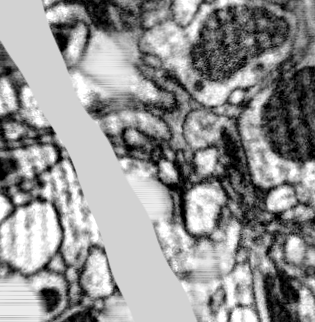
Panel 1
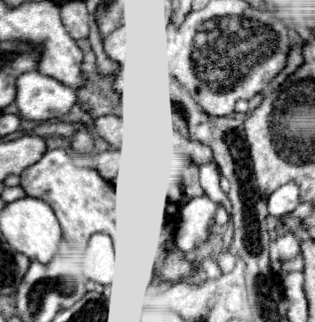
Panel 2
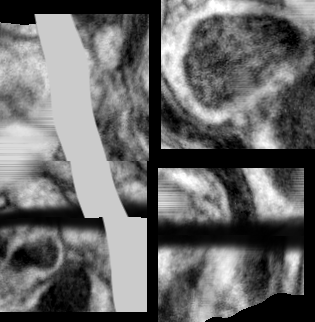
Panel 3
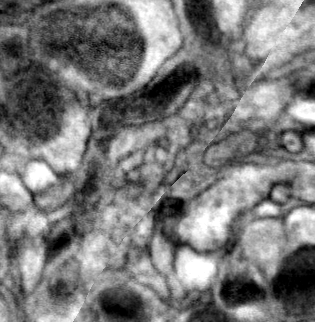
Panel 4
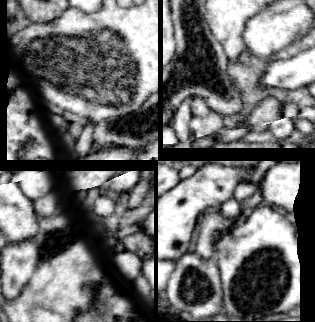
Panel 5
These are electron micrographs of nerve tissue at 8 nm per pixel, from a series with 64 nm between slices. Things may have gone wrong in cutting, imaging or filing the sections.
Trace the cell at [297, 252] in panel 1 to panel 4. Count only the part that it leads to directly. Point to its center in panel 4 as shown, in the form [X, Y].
[34, 223]

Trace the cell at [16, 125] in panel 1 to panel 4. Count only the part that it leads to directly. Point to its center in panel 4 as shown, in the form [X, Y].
[291, 141]

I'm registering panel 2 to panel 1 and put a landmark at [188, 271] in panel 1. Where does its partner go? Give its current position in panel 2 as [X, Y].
[178, 285]

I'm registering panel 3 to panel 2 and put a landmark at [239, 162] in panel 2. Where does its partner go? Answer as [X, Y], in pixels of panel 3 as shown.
[235, 193]

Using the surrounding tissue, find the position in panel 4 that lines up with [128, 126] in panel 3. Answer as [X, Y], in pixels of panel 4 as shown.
[199, 79]

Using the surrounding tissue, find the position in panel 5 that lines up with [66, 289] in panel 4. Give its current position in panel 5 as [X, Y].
[52, 307]

